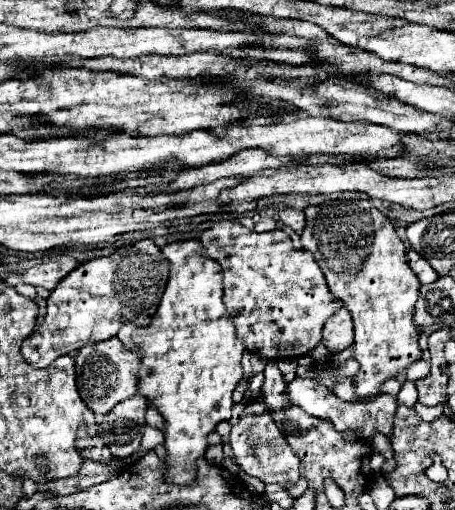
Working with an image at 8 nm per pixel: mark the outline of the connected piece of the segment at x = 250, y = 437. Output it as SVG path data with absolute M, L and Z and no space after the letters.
M259 416L243 420L231 428L229 444L235 452L235 462L241 466L243 472L249 476L259 478L265 484L277 482L281 486L293 486L299 480L299 458L293 454L289 444L285 442L285 436L277 430L275 424L261 424Z

